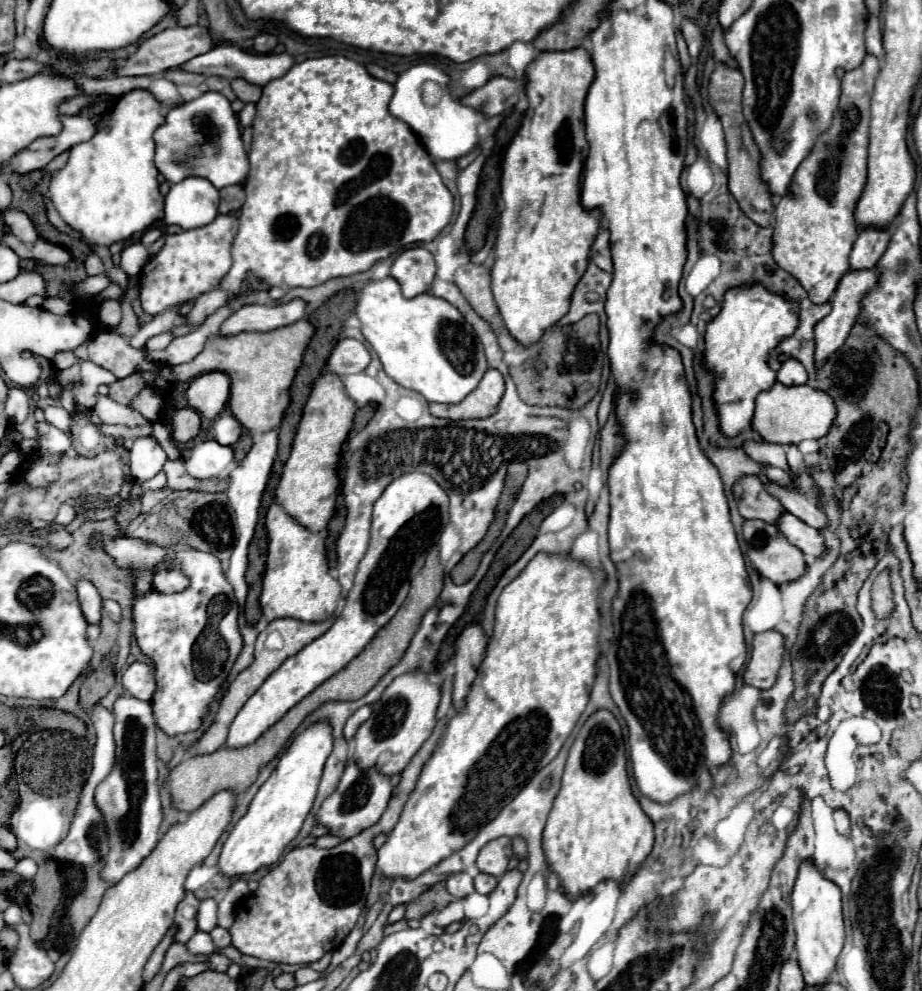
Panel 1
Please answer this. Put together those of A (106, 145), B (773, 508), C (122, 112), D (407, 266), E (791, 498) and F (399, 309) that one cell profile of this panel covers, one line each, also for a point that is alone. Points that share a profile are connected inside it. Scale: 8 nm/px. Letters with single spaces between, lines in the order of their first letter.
A C
B
D
E
F

